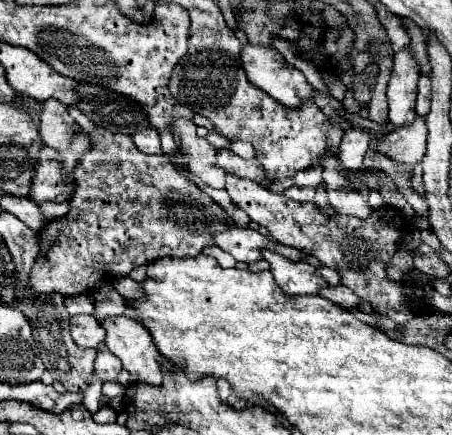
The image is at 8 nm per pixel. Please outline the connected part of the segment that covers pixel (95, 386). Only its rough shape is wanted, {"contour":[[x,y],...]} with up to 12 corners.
{"contour":[[94,381],[86,389],[82,403],[96,413],[100,409],[102,383]]}

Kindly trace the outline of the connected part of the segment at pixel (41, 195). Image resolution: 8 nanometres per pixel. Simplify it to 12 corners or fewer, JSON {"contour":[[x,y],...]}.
{"contour":[[44,147],[30,197],[36,203],[70,201],[60,155]]}

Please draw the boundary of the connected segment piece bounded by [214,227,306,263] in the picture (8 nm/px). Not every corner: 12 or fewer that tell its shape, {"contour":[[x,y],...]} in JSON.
{"contour":[[232,227],[214,241],[236,261],[260,261],[264,249],[290,261],[306,251],[280,245],[254,229]]}

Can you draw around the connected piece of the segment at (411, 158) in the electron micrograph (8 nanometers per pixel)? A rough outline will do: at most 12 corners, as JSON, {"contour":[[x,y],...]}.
{"contour":[[424,117],[380,137],[376,151],[416,165],[424,157]]}

